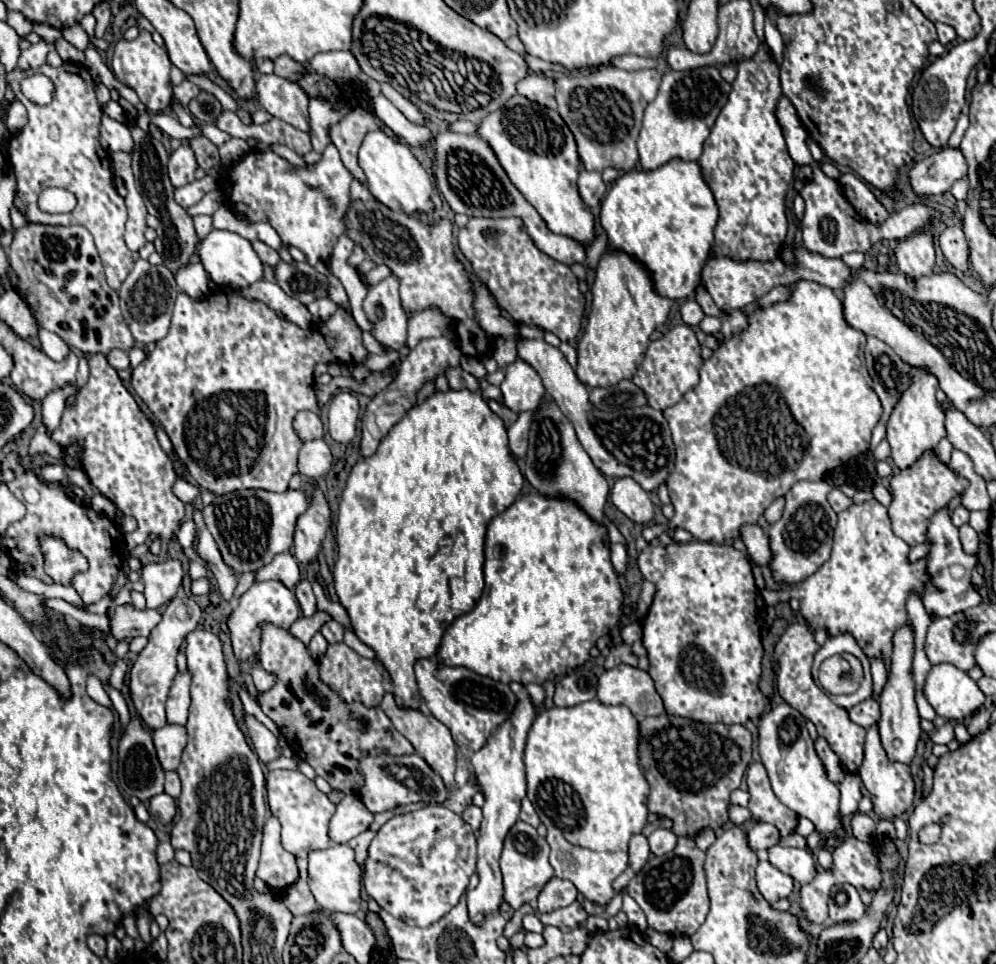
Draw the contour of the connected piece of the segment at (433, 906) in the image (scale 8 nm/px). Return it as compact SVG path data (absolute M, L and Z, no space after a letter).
M426 806L416 812L392 816L374 836L368 858L364 862L362 884L370 898L374 898L380 908L400 920L412 920L414 926L430 926L446 916L466 892L470 876L476 872L476 836L462 816L454 814L444 806Z

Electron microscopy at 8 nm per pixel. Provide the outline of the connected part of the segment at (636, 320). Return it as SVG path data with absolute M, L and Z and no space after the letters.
M604 252L592 288L592 306L582 338L578 340L576 376L588 386L632 380L650 346L650 334L666 322L672 300L656 294L648 270L624 252Z

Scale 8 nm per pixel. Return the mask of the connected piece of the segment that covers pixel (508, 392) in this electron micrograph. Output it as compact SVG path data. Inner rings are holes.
M516 360L506 366L504 374L504 382L500 384L504 406L514 412L536 410L544 396L544 386L536 370L524 360Z

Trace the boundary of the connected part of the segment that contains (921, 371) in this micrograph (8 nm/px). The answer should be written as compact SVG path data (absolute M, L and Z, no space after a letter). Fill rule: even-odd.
M918 366L910 368L910 376L912 376L912 384L902 392L886 424L886 440L890 442L892 458L898 468L908 468L924 454L924 450L936 448L936 444L946 436L944 412L936 402L936 390L938 390L936 376L926 368L918 368Z

